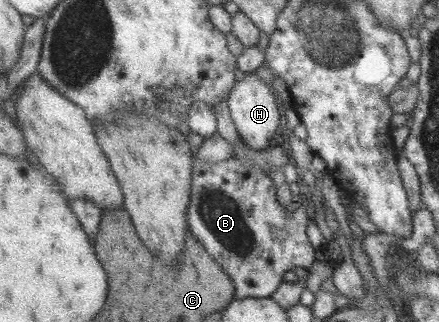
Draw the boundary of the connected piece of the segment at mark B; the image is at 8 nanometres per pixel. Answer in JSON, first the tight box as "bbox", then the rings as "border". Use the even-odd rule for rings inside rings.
{"bbox":[188,157,315,299],"border":[[[197,157],[192,159],[190,201],[188,201],[188,231],[204,247],[204,251],[231,279],[236,299],[268,298],[283,282],[285,272],[294,267],[309,269],[315,260],[315,250],[306,238],[308,216],[300,205],[292,213],[286,213],[274,193],[271,175],[244,165],[238,159],[230,158],[217,163],[208,163]]]}

